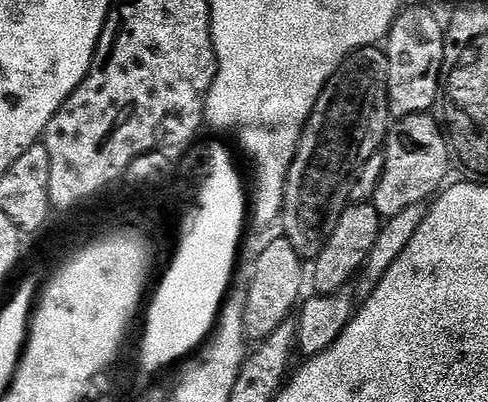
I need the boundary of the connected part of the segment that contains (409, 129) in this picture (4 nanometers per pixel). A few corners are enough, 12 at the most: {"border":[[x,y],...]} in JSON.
{"border":[[404,116],[383,141],[383,218],[430,201],[449,153],[436,117]]}

